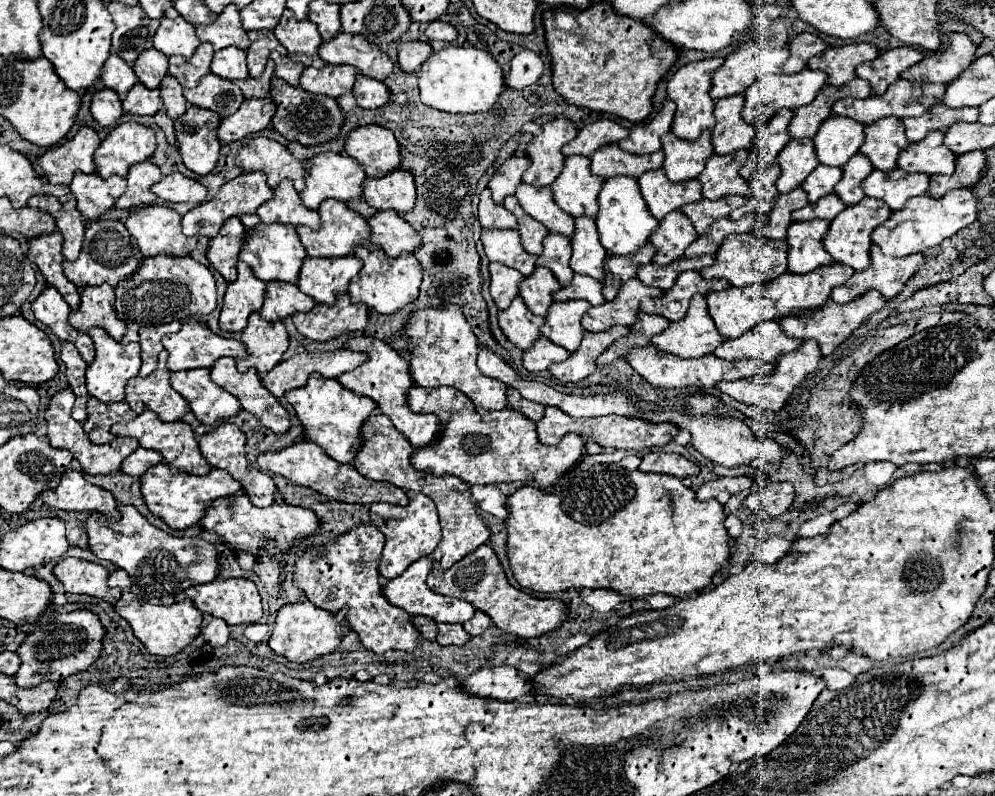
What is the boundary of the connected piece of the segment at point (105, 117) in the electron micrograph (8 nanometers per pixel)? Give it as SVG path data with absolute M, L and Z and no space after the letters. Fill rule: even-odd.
M113 89L97 91L93 95L93 101L91 101L91 115L99 125L113 127L123 115L119 95Z

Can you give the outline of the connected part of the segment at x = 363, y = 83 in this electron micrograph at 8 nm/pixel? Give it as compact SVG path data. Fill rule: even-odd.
M357 75L353 95L357 105L363 109L379 109L389 103L389 89L385 87L385 83L365 75Z

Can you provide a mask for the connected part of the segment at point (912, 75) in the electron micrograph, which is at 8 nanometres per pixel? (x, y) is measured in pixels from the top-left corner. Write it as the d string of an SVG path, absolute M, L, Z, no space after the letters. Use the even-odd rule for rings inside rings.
M951 33L951 45L937 55L925 57L921 63L909 67L901 73L901 79L909 81L925 81L925 83L951 83L957 79L973 61L975 61L975 45L965 33Z

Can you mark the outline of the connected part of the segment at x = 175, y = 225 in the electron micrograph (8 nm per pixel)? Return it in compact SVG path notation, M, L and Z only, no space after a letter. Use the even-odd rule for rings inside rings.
M151 205L131 213L125 225L137 239L143 257L185 257L197 245L197 237L185 239L181 233L181 215L163 205Z

